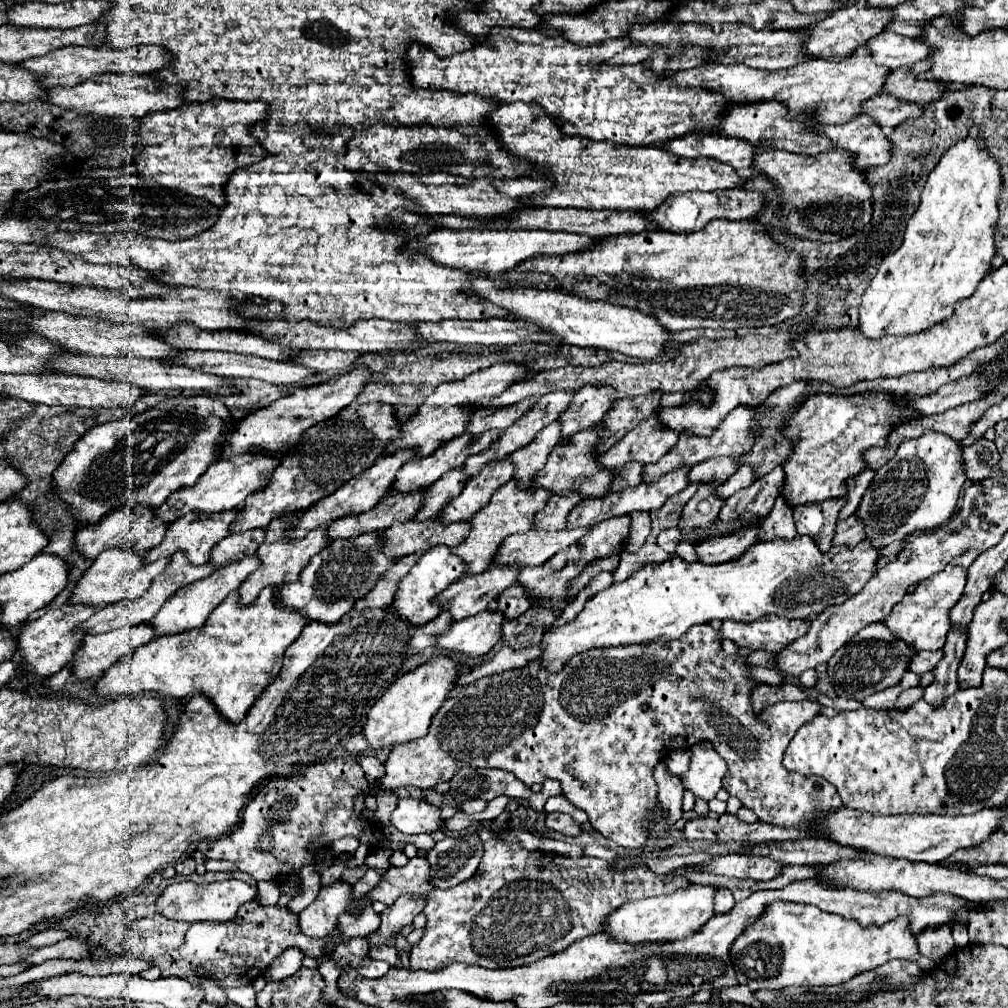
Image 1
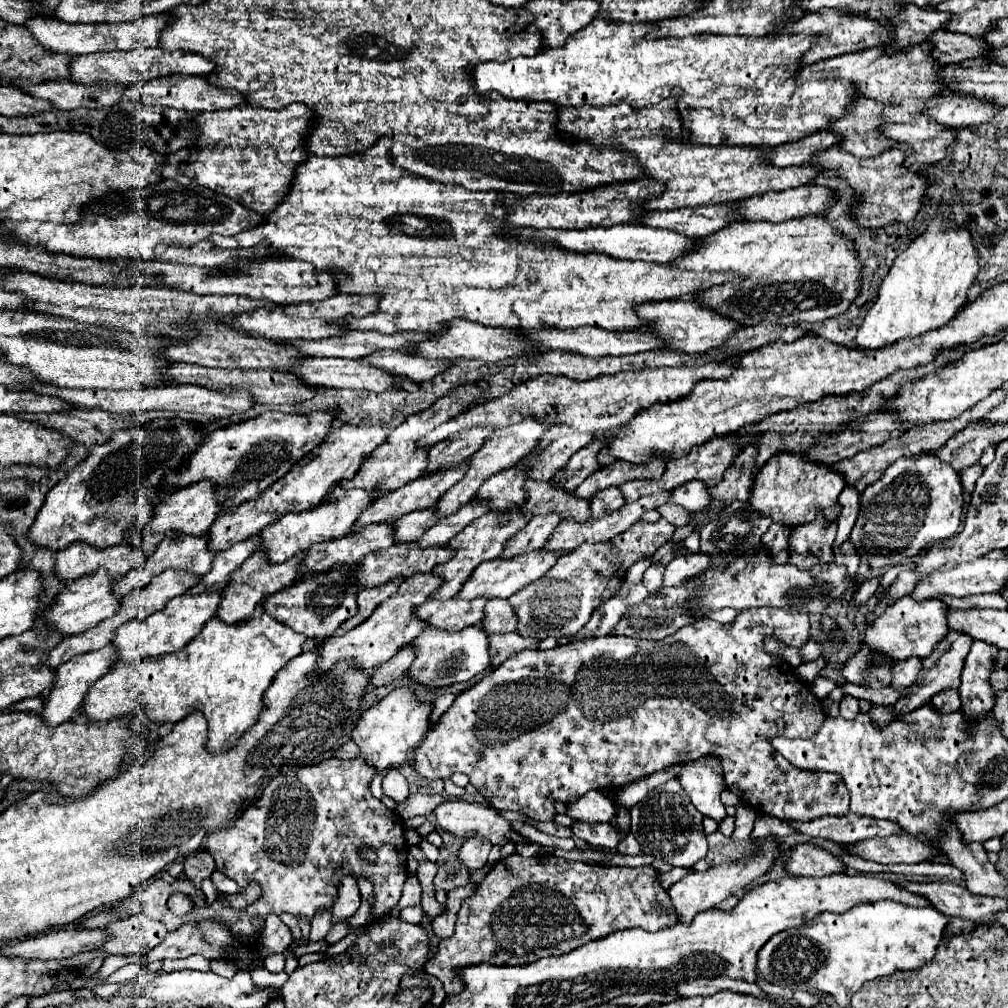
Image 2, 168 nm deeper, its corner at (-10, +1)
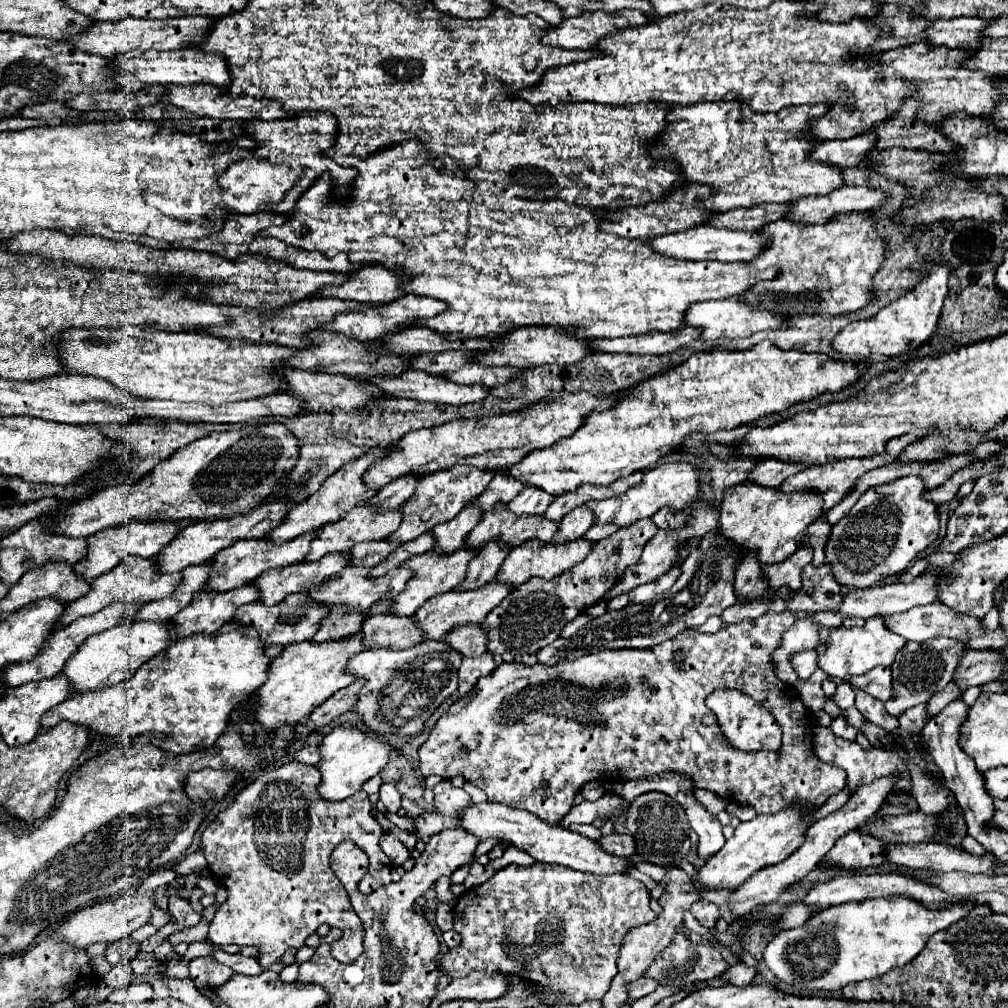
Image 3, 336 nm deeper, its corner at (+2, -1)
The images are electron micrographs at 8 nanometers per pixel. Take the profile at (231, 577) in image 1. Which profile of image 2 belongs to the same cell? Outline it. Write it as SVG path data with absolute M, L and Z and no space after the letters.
M216 589L216 593L176 595L176 597L172 597L172 601L168 601L168 605L162 611L158 611L142 621L132 619L126 625L120 625L120 629L116 629L116 637L112 641L118 647L118 657L120 657L118 663L122 661L122 663L134 665L146 657L158 657L162 653L180 651L190 639L194 639L202 631L204 623L216 615L216 609L224 597L222 591L224 589Z

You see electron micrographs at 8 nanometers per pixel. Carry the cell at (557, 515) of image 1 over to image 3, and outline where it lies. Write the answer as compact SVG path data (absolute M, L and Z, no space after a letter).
M496 541L488 543L476 555L476 559L472 559L472 563L468 563L468 579L464 579L464 583L460 583L460 587L464 587L466 591L468 589L476 591L476 587L490 583L506 555L508 555L508 549L502 543L496 543Z

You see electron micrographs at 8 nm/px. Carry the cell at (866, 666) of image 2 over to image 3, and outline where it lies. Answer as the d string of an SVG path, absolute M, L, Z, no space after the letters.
M854 689L854 693L856 693L856 707L858 707L858 711L860 711L868 721L872 721L874 725L878 725L878 727L882 727L882 729L886 729L886 731L892 731L892 729L898 727L896 717L890 717L890 715L886 713L884 703L872 699L872 697L866 695L864 691Z

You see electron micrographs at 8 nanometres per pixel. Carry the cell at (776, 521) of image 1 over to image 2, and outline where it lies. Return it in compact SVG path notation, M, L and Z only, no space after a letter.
M772 523L770 529L764 533L764 545L770 553L774 553L774 557L778 561L784 559L786 551L788 551L788 545L790 545L790 535L792 535L792 529L784 529L784 525L776 525Z

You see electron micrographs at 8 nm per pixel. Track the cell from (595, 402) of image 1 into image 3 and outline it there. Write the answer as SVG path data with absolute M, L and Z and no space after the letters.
M496 473L494 479L490 481L490 485L486 487L486 491L474 503L480 507L482 513L488 513L496 505L500 505L500 503L502 505L508 505L522 489L524 489L524 485L518 479L512 479L508 475Z

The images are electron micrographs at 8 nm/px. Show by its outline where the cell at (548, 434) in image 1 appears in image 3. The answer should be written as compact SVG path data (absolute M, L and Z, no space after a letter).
M468 503L460 515L456 515L456 519L448 521L448 523L440 523L432 529L432 537L434 537L434 549L436 553L452 553L456 549L460 549L464 545L464 537L476 527L476 523L480 521L480 509L474 503Z

